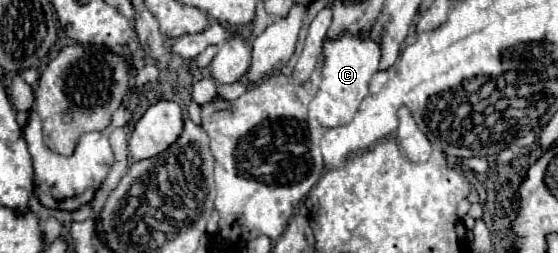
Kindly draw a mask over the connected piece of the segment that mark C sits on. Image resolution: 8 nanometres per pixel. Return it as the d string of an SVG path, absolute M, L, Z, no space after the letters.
M344 36L338 40L326 40L324 42L324 68L322 68L322 84L314 100L310 102L310 116L316 118L324 128L338 128L346 126L360 102L368 94L368 82L378 72L380 62L380 46L372 42L370 38L354 38Z

